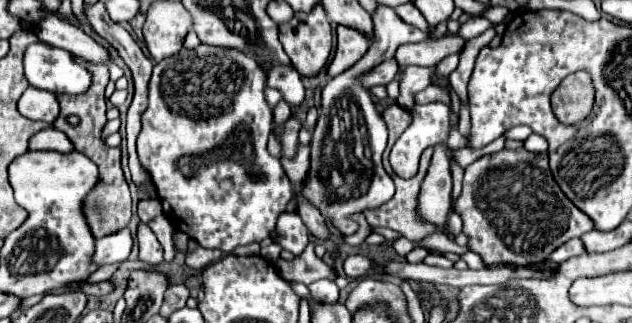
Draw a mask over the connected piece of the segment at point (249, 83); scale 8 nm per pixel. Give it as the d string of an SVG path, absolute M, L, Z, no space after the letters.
M200 43L196 49L182 47L182 51L178 55L156 63L150 85L148 85L148 107L142 115L142 131L138 135L138 159L140 159L142 167L146 167L150 179L152 179L158 199L164 209L164 217L172 223L172 227L176 231L186 233L190 239L198 241L202 247L220 249L224 255L232 253L240 245L248 245L252 241L260 243L264 239L268 239L274 231L276 217L286 209L286 205L292 199L290 179L286 179L286 173L282 171L280 161L276 157L270 157L266 151L266 143L268 143L268 135L272 131L274 117L272 117L272 107L268 105L268 101L264 97L264 89L266 89L266 71L262 71L262 67L258 67L258 63L254 63L254 59L248 59L248 55L242 55L242 51L234 51L230 47L210 47L204 43Z

